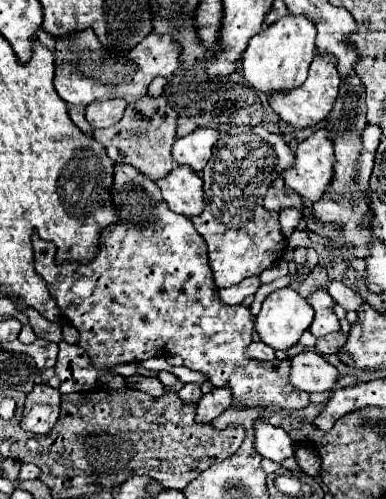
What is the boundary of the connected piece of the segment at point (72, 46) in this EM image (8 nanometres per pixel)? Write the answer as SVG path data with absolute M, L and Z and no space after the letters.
M76 33L68 37L56 39L56 77L54 87L58 95L66 103L94 103L94 101L106 101L106 99L126 99L128 103L134 103L142 99L148 91L148 85L154 77L168 77L180 67L180 47L168 39L168 35L156 35L150 33L140 45L136 45L126 57L112 57L108 51L98 43L96 35L94 43L90 43L90 51L80 51L80 37L86 33Z

